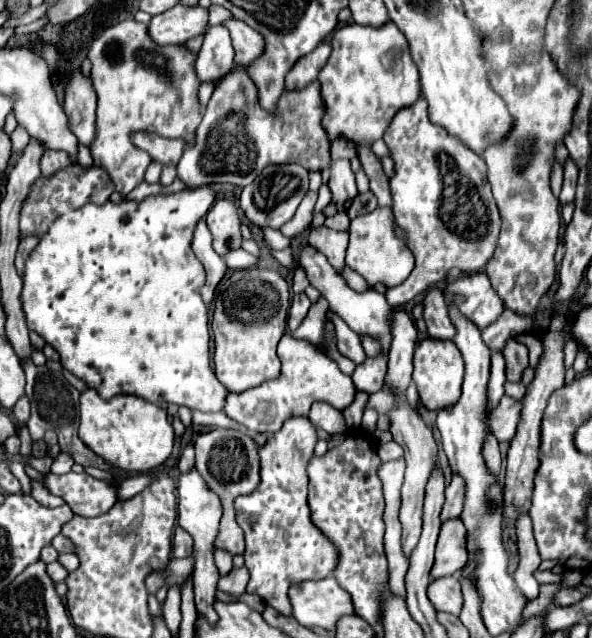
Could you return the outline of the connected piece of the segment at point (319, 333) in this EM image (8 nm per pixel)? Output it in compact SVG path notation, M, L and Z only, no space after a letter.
M319 299L315 305L311 305L311 309L309 309L305 321L303 321L303 323L299 325L299 329L293 331L291 335L299 337L299 339L309 339L315 347L325 349L325 355L331 357L331 359L339 365L339 369L341 369L343 373L351 375L353 369L355 369L355 363L353 363L351 359L347 359L347 357L343 357L343 355L337 351L335 337L327 337L327 333L325 333L325 323L327 323L327 317L325 317L325 315L327 315L327 311L329 311L327 301Z

